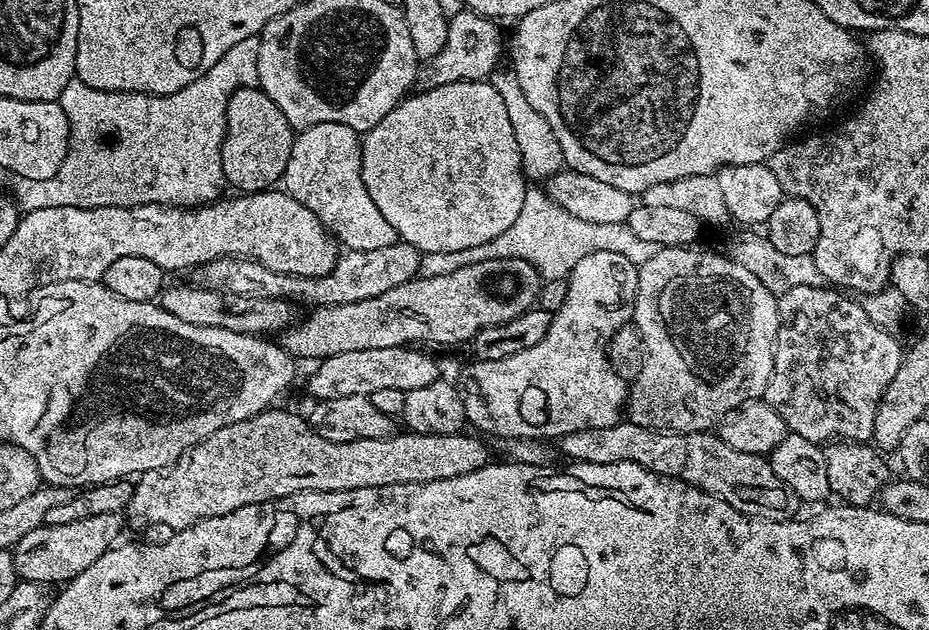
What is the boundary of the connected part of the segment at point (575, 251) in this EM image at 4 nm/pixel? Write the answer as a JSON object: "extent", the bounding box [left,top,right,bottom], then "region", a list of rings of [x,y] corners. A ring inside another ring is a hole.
{"extent":[504,177,654,281],"region":[[[525,177],[518,178],[506,190],[506,200],[512,203],[514,212],[512,224],[504,234],[508,242],[506,248],[509,253],[515,254],[518,260],[534,269],[545,281],[565,279],[569,275],[571,265],[586,253],[620,254],[633,264],[640,264],[651,255],[654,246],[643,243],[629,231],[625,223],[596,223],[580,219],[552,202],[543,189],[528,188]]]}

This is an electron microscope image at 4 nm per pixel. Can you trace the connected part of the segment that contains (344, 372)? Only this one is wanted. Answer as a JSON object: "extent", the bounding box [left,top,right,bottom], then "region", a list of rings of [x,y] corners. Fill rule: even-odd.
{"extent":[308,346,442,400],"region":[[[416,346],[342,350],[340,354],[324,357],[313,367],[316,369],[308,380],[308,392],[316,400],[329,400],[339,396],[371,397],[374,390],[398,390],[405,393],[411,388],[432,384],[441,379],[442,372],[424,352],[427,351]]]}

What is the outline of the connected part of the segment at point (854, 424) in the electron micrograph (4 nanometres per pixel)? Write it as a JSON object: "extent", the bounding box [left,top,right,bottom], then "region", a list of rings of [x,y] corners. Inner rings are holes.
{"extent":[762,285,902,442],"region":[[[802,285],[790,288],[790,290],[780,294],[774,304],[776,314],[778,316],[778,330],[774,338],[774,346],[772,348],[772,373],[768,376],[768,385],[764,388],[762,399],[764,403],[769,404],[776,411],[779,423],[784,423],[789,433],[793,436],[801,436],[807,440],[815,440],[817,442],[825,442],[831,436],[844,436],[840,438],[864,438],[872,431],[872,418],[882,399],[884,387],[895,377],[896,372],[900,369],[902,346],[894,338],[893,333],[879,328],[865,310],[859,301],[855,302],[846,295],[840,293],[839,289],[830,286],[812,286]]]}

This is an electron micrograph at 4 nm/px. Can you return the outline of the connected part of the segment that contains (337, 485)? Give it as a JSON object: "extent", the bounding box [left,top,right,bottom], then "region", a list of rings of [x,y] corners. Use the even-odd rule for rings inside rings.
{"extent":[126,406,490,530],"region":[[[269,406],[262,412],[256,412],[248,420],[222,426],[222,430],[214,430],[214,434],[210,434],[202,442],[187,448],[170,466],[158,466],[154,470],[139,473],[138,479],[133,483],[132,497],[126,509],[127,527],[146,530],[152,524],[163,524],[165,529],[179,530],[194,526],[198,521],[211,516],[230,514],[242,506],[277,500],[295,492],[341,492],[391,484],[434,482],[442,478],[454,478],[458,474],[468,474],[490,460],[487,443],[476,434],[464,436],[465,433],[459,431],[453,436],[421,436],[419,432],[407,430],[401,433],[401,436],[393,434],[385,440],[366,438],[330,442],[322,438],[322,434],[315,432],[303,415],[295,416],[292,412],[283,412],[280,406]]]}

